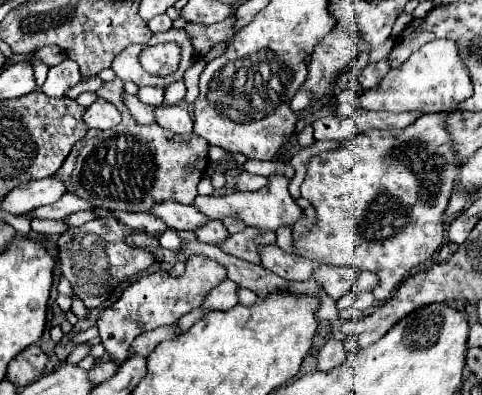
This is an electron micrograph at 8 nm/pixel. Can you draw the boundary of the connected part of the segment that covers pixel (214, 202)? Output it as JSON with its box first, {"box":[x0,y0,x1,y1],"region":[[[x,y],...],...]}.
{"box":[195,176,303,230],"region":[[[269,176],[271,186],[267,190],[257,190],[257,192],[233,192],[227,196],[197,196],[195,198],[195,208],[199,208],[203,214],[209,218],[223,218],[223,216],[233,216],[243,220],[251,228],[259,230],[279,230],[283,226],[295,226],[299,220],[303,220],[303,210],[295,204],[295,200],[287,192],[287,178],[285,176]]]}

